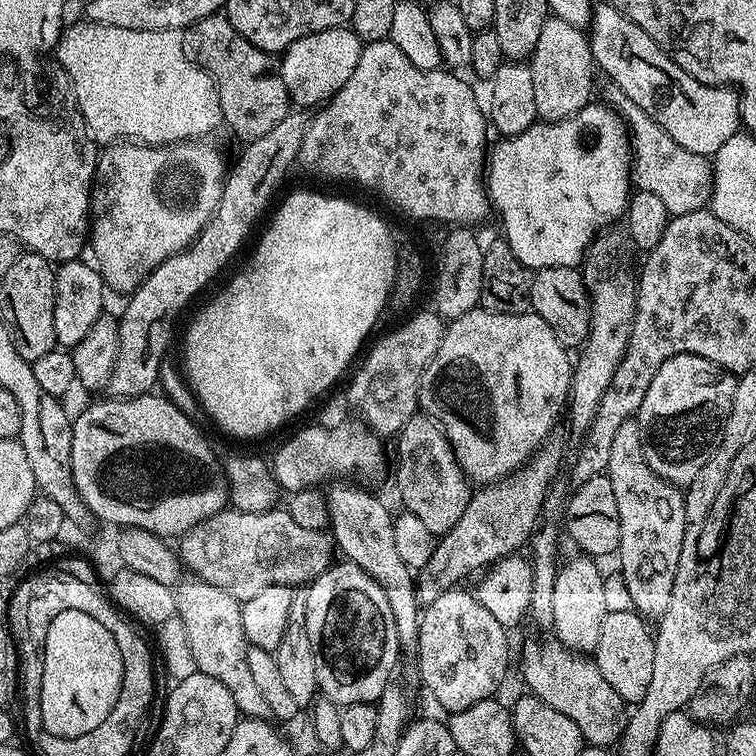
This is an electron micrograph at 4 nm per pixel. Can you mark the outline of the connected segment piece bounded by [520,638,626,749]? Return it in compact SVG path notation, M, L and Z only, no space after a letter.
M555 638L528 640L520 652L520 676L531 695L542 698L546 706L554 706L554 710L566 714L566 718L582 730L585 745L611 749L624 735L625 702L611 688L610 682L602 678L595 659L585 653L576 652Z

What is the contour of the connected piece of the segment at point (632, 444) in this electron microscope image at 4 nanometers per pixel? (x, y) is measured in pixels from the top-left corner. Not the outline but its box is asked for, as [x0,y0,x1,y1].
[606,419,686,618]

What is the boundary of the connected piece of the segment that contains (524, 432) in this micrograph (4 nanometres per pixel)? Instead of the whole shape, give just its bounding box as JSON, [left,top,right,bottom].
[418,306,572,486]

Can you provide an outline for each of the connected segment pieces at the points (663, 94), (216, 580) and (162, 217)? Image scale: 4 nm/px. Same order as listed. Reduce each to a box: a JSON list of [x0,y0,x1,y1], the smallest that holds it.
[[590,2,742,157],[178,506,334,602],[90,139,226,294]]

